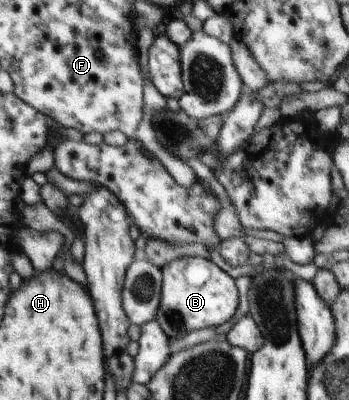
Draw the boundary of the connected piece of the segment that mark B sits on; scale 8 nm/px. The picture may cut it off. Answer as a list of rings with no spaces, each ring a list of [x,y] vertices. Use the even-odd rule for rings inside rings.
[[[180,257],[161,267],[161,271],[161,300],[155,318],[170,339],[182,338],[204,327],[218,327],[236,313],[239,303],[236,281],[212,260]]]

